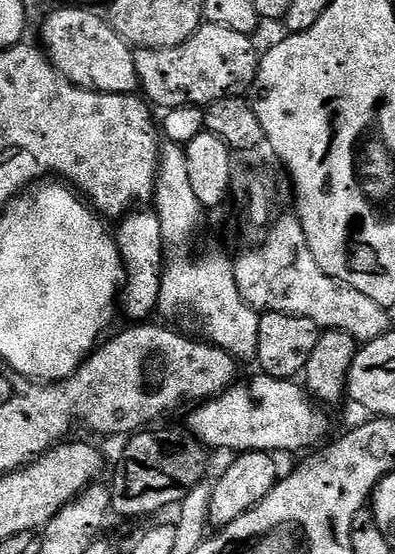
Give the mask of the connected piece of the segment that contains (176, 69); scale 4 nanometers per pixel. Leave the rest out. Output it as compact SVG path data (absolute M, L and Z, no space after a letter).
M203 22L191 39L168 49L138 49L134 51L136 73L140 91L155 108L200 107L205 109L210 103L221 99L233 99L245 96L246 90L259 78L258 60L260 51L254 48L255 40L244 33L236 33L224 25Z

